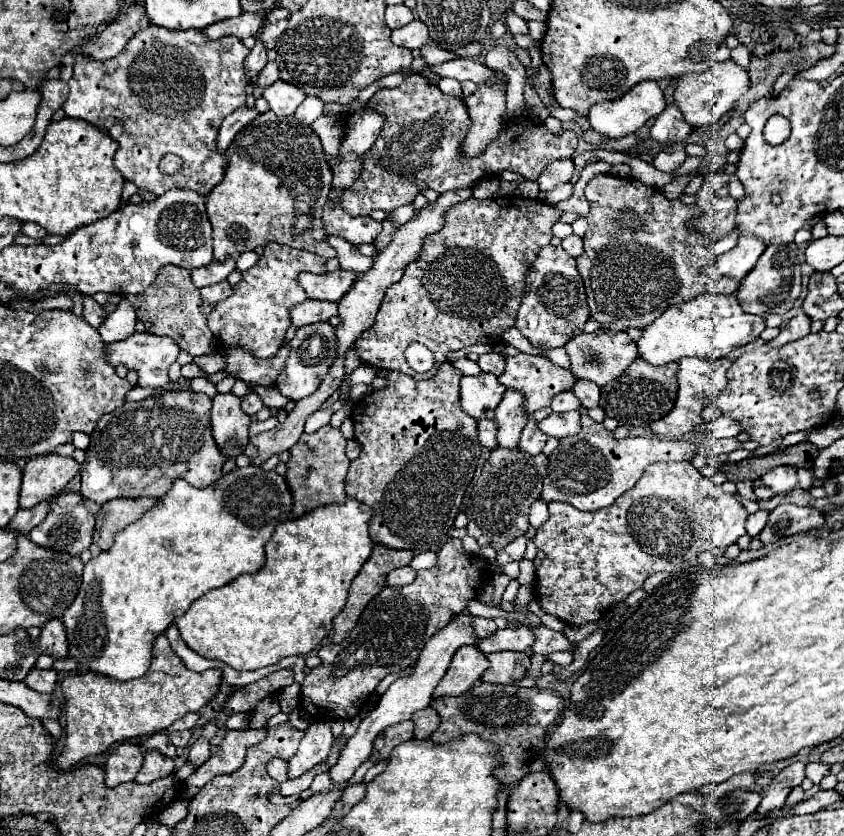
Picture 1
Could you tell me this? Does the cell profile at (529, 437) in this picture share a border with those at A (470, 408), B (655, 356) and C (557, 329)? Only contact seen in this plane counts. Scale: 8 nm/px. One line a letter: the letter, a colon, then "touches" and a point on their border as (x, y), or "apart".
A: apart
B: apart
C: apart

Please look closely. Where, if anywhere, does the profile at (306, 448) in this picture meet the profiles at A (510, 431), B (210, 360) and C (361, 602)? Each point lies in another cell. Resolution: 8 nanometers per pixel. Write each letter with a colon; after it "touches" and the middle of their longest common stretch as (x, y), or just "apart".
A: apart
B: apart
C: apart

